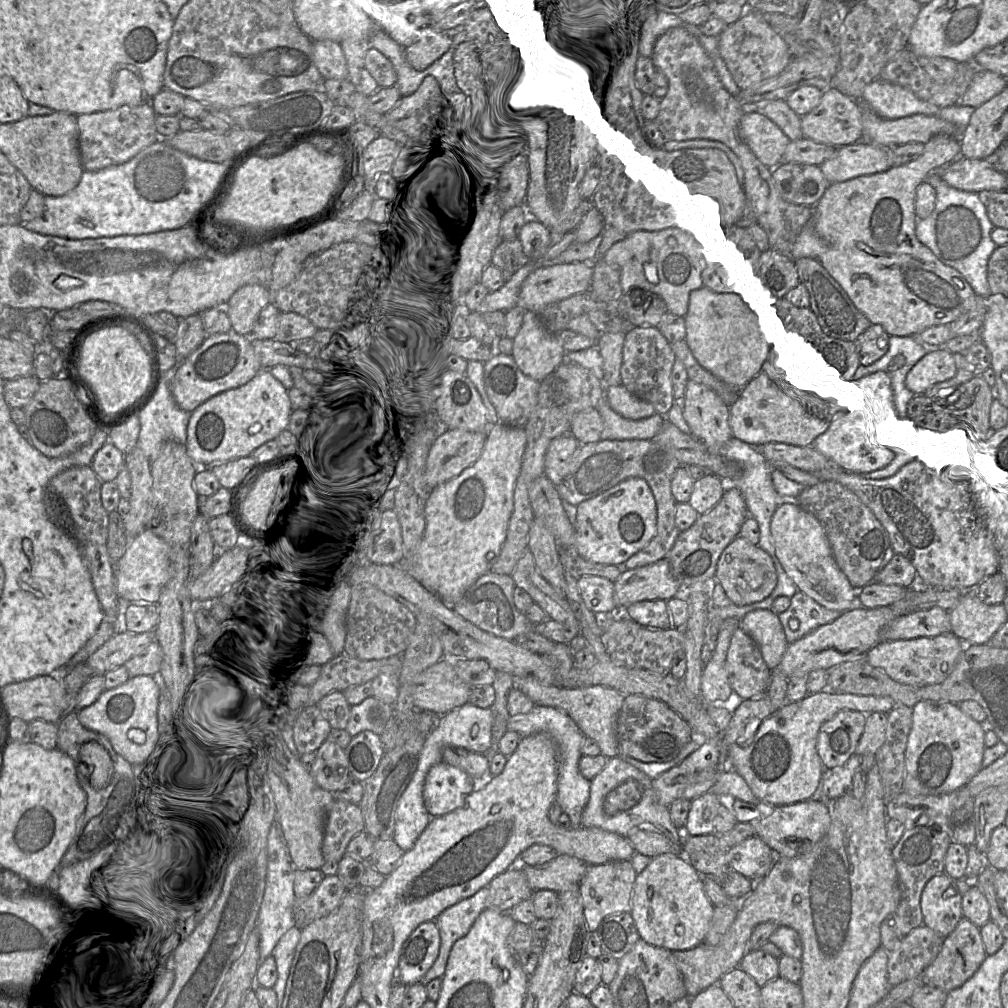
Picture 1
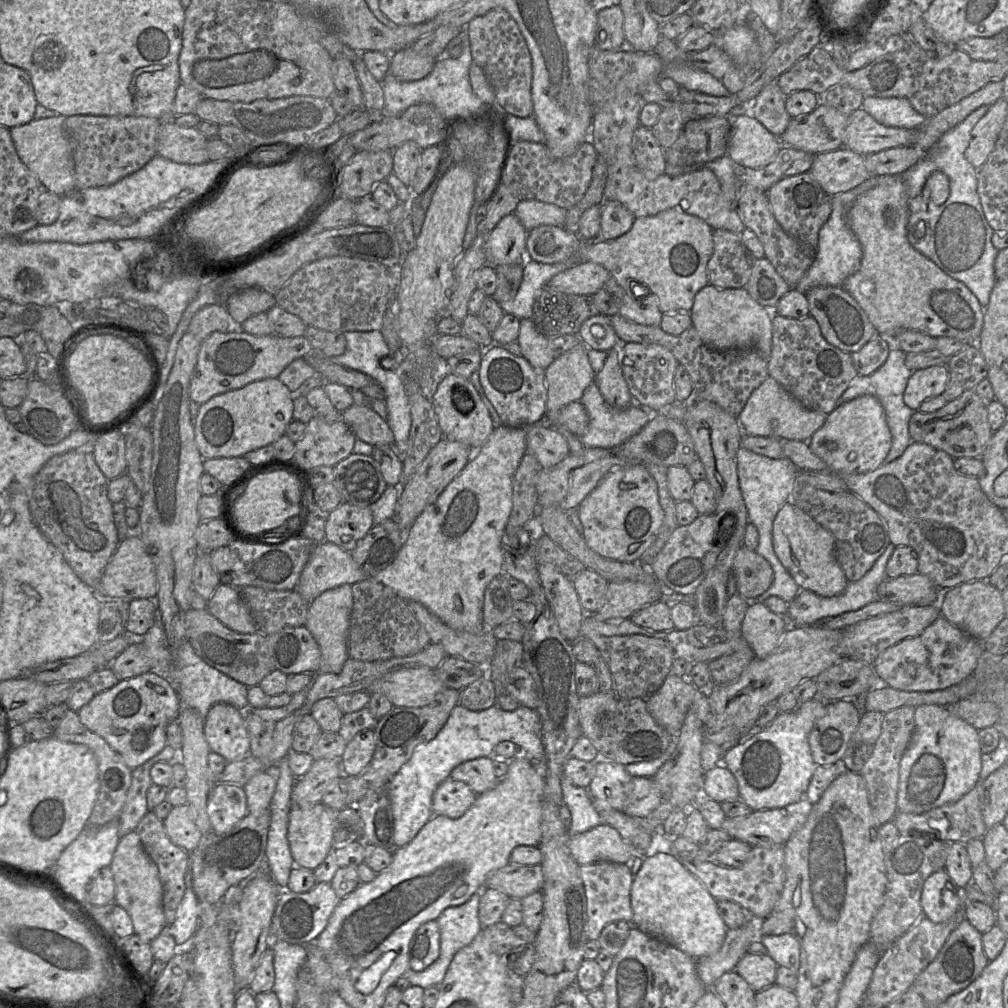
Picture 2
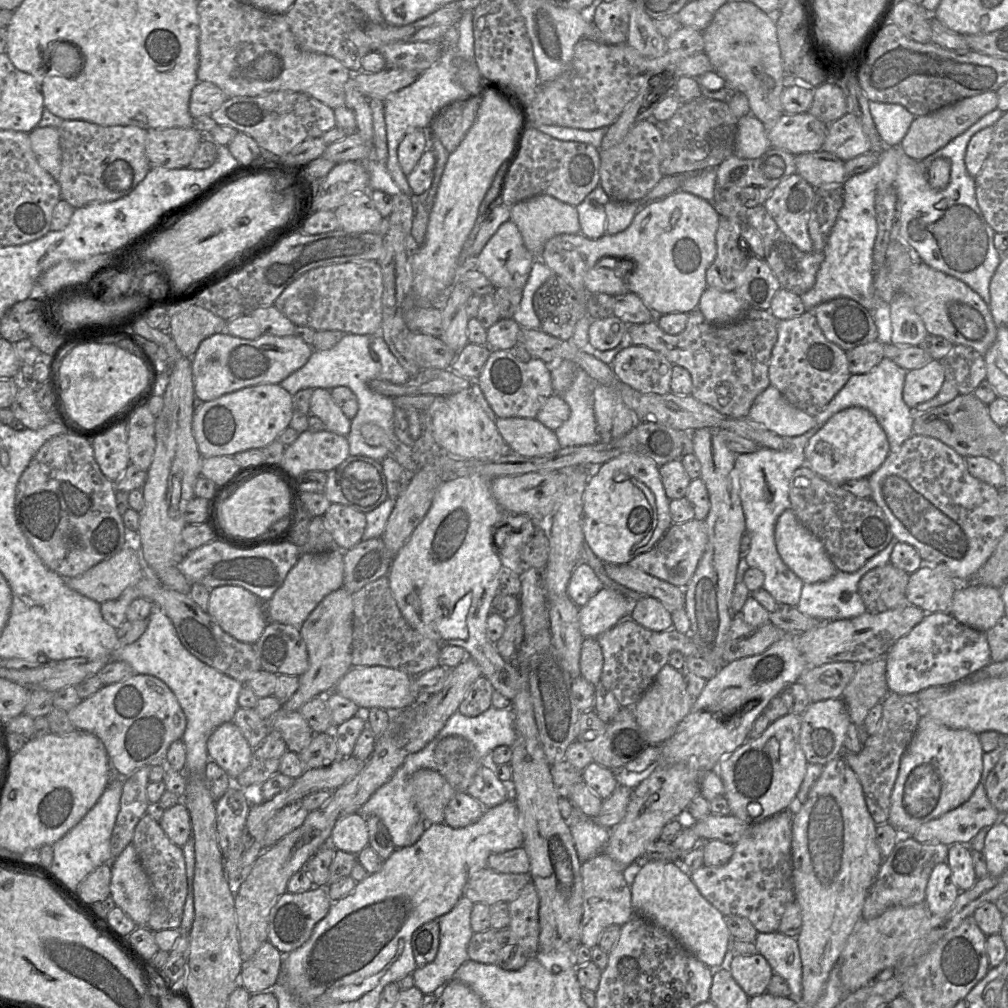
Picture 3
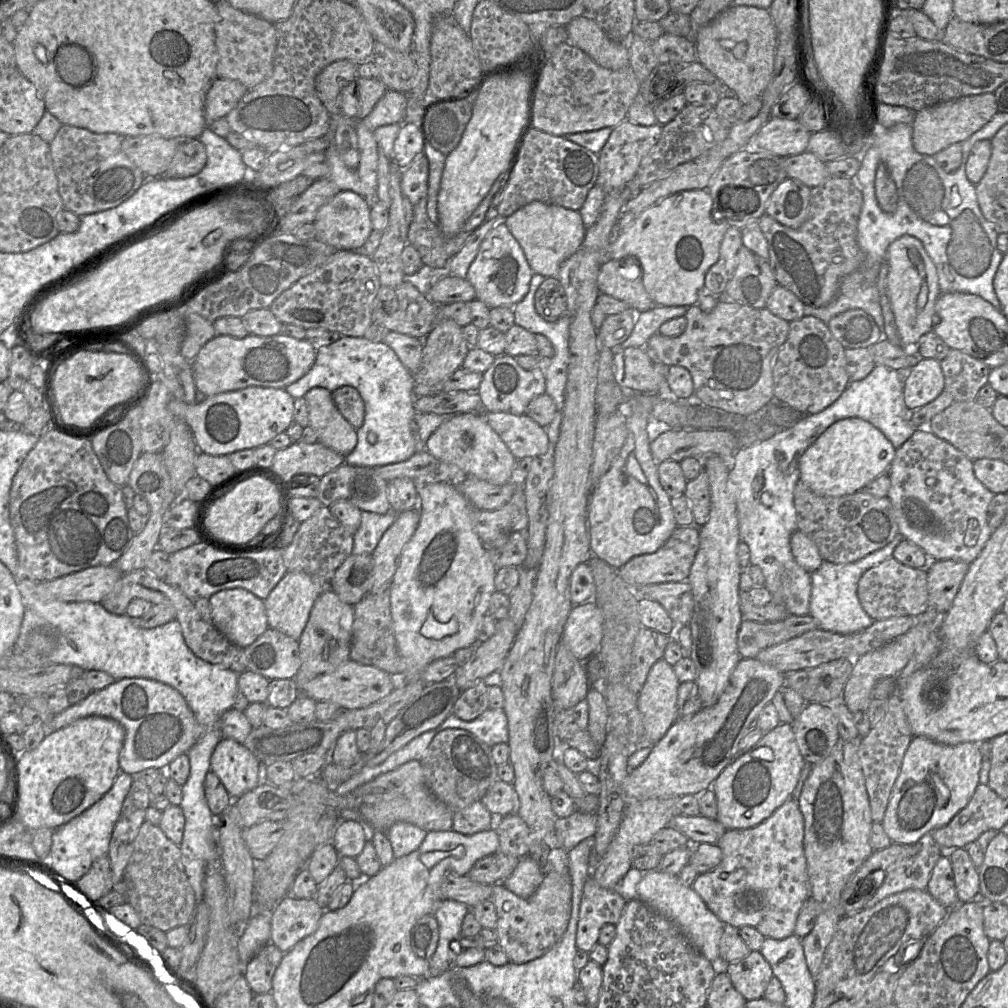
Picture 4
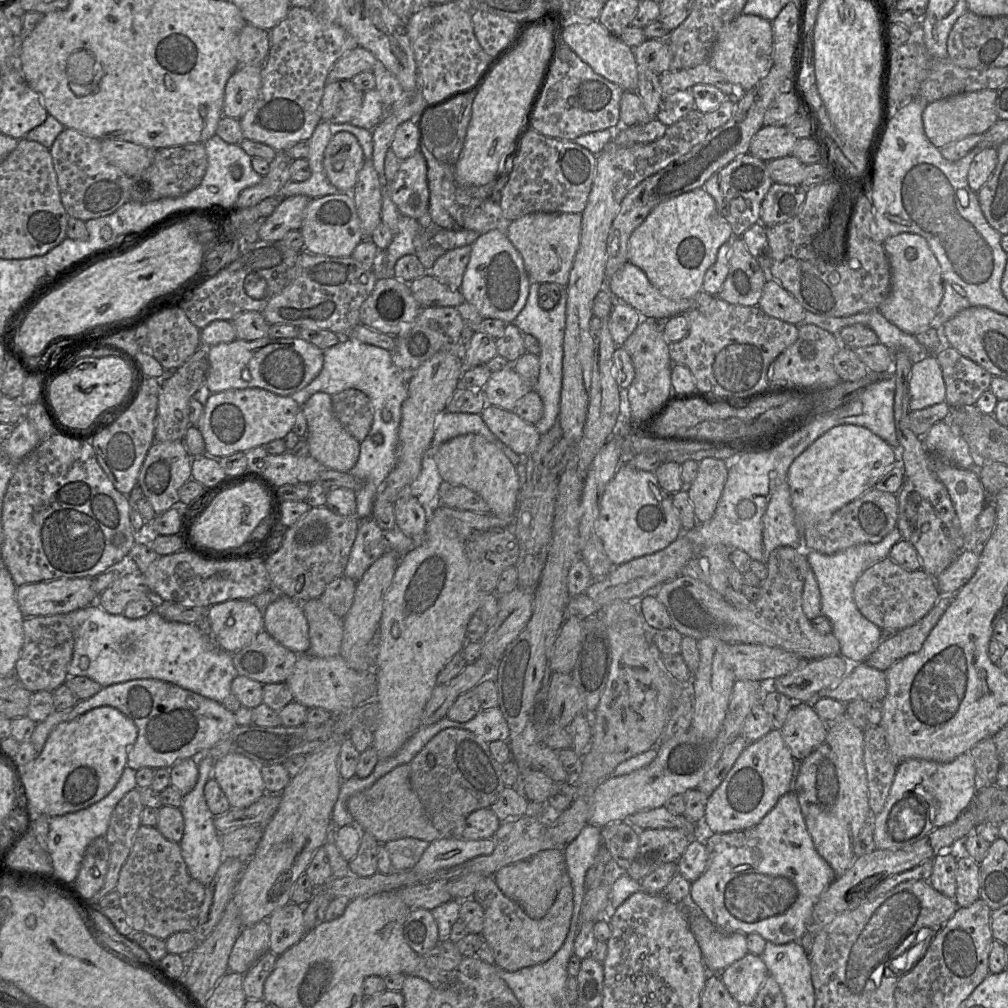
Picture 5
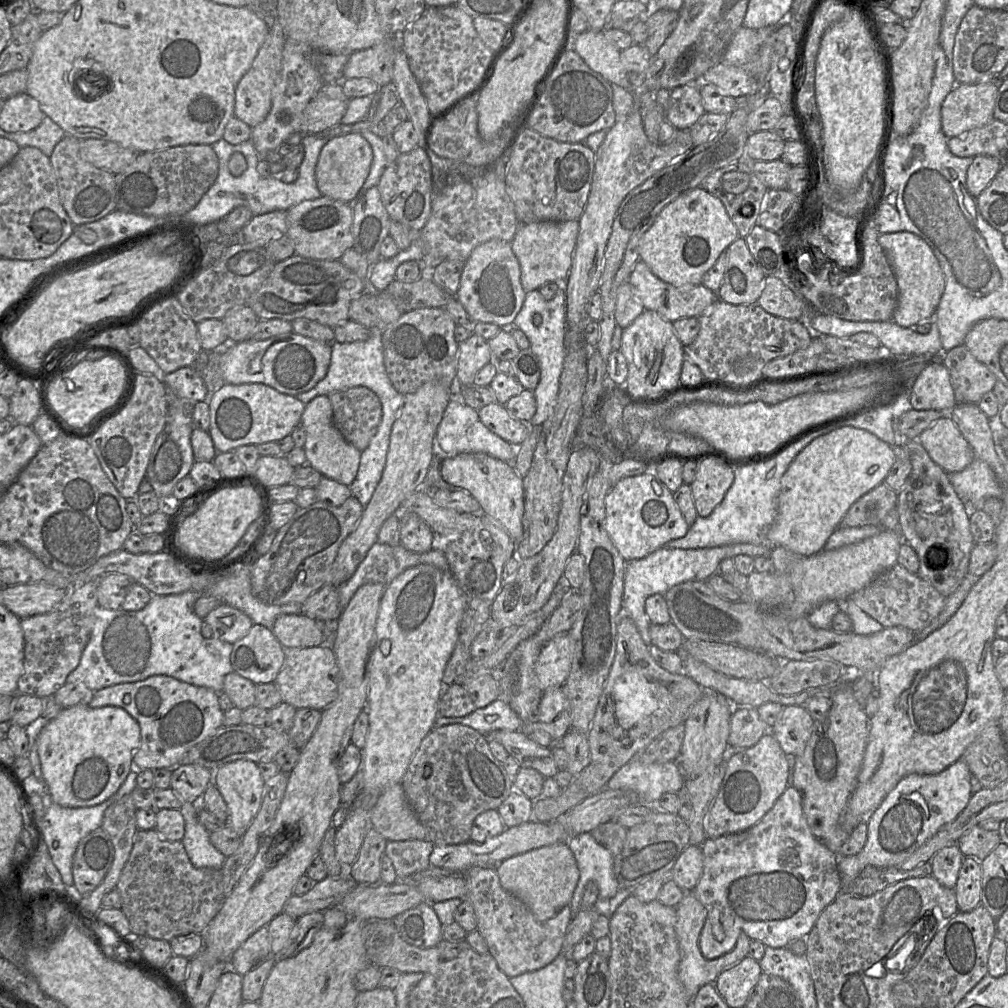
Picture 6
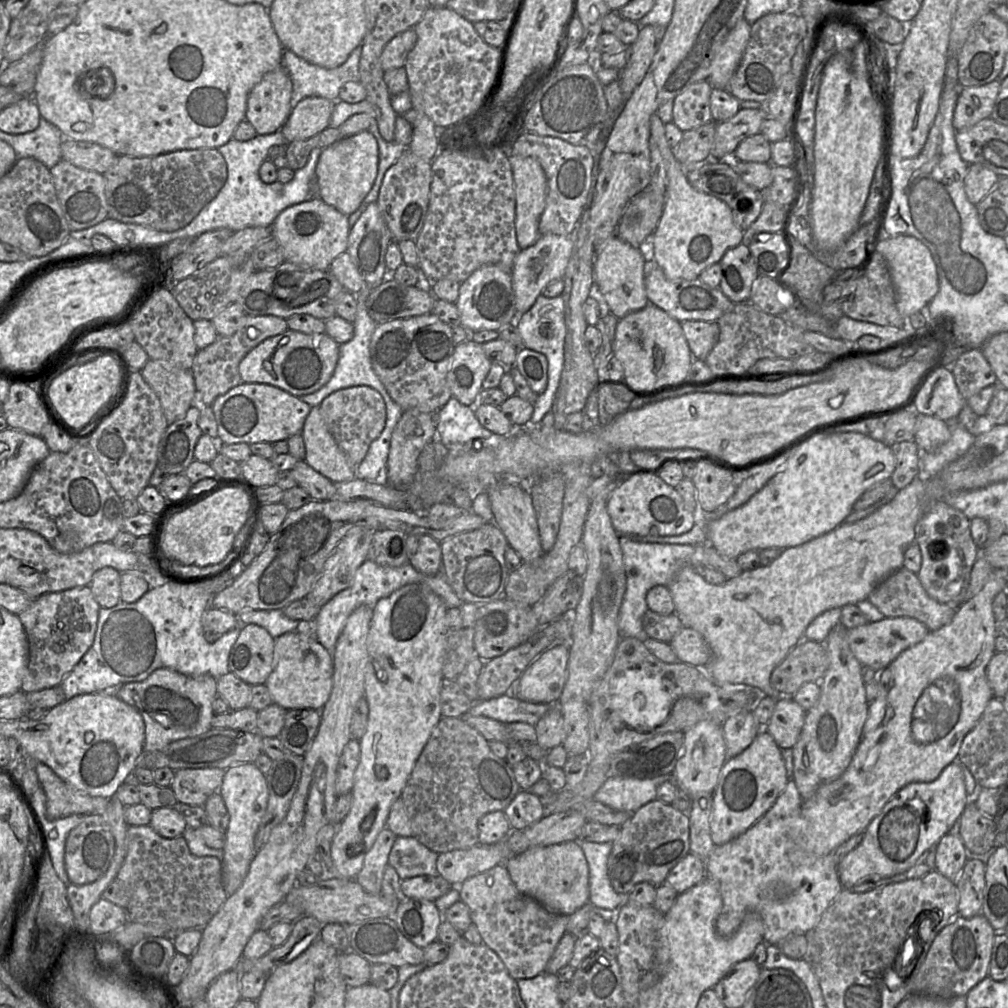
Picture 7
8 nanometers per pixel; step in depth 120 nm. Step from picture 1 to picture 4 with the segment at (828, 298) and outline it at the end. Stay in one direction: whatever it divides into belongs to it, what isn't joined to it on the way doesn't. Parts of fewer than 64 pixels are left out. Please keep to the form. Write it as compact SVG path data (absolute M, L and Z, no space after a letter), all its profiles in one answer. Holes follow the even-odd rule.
M862 309L846 310L834 316L827 326L845 349L868 348L882 338L872 316Z

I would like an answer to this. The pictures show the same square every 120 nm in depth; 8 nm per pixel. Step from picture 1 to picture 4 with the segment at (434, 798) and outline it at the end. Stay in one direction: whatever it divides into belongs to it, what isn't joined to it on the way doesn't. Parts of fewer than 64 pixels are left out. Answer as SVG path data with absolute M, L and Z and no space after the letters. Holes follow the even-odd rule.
M476 801L453 812L452 830L464 835L473 835L493 828L495 822L496 818L482 802Z

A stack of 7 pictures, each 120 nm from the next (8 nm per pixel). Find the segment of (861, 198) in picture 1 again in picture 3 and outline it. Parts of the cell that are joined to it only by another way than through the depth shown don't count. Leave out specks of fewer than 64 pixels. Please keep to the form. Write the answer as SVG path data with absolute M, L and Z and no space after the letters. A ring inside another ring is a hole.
M923 261L913 262L903 273L891 273L885 264L873 275L876 295L886 303L890 303L894 295L900 291L907 293L914 301L914 310L921 317L929 334L941 336L954 345L969 346L984 355L996 338L996 327L989 306L968 285L961 280L935 270Z

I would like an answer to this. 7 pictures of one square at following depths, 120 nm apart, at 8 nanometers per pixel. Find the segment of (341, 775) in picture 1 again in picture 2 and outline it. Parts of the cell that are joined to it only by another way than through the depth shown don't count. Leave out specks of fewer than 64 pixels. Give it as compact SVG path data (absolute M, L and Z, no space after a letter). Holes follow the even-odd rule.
M341 759L314 760L310 770L301 778L297 778L291 802L301 808L309 808L322 801L332 782L345 775L341 767Z

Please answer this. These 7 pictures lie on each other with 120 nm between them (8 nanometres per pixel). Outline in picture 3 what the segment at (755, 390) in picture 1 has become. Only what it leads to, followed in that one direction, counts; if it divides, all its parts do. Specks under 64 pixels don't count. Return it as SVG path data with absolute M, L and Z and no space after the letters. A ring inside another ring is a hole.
M773 385L756 397L747 418L781 437L802 435L816 424L815 416L792 405Z

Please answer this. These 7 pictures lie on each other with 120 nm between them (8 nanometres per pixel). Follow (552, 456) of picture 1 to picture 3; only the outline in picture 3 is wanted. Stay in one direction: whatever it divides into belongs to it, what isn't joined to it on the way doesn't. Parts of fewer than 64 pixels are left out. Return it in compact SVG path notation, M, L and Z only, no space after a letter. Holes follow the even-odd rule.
M497 417L495 424L513 453L527 457L540 457L561 448L555 431L537 419Z

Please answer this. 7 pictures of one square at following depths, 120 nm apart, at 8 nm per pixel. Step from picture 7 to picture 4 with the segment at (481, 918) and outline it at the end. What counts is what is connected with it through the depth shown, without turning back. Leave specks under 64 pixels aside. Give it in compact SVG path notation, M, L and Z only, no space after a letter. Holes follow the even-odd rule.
M569 871L547 873L529 898L523 899L507 890L503 884L492 886L490 897L497 912L495 931L498 944L509 962L523 964L546 954L564 935L572 912L572 884Z

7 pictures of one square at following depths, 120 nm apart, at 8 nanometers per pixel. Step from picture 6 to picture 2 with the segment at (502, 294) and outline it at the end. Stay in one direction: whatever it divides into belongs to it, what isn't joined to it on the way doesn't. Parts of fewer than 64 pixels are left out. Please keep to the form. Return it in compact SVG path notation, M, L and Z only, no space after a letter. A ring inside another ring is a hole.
M514 213L504 216L487 234L484 249L487 264L523 264L527 260L527 230Z

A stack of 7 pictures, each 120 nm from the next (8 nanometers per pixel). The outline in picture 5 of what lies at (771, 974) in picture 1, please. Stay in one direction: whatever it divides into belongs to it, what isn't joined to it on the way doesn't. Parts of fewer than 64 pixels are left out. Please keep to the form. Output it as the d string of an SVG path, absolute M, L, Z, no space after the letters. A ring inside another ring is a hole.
M750 952L719 974L726 989L741 1005L754 1003L768 976L769 972L762 958Z

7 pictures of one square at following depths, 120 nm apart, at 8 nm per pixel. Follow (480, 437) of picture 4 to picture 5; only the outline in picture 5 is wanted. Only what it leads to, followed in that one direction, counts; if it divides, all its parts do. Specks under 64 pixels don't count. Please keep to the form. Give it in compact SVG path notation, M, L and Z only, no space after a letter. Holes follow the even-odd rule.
M478 434L457 436L437 448L434 461L444 481L477 493L499 518L514 517L519 493L516 466L493 442Z

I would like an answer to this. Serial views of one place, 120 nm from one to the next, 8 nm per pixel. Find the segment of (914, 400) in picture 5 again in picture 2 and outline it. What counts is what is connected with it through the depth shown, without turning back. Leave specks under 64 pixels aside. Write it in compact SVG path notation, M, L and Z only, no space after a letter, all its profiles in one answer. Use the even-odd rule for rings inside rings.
M946 364L933 365L912 371L908 379L903 399L912 410L918 410L922 402L944 392L949 379Z

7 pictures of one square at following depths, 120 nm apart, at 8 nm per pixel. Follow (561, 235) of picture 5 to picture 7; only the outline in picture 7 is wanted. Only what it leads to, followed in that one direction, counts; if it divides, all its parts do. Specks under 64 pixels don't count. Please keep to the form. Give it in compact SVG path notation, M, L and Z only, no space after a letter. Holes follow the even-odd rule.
M541 234L532 246L520 250L511 270L517 317L533 306L548 283L563 278L572 254L573 243L573 236Z

